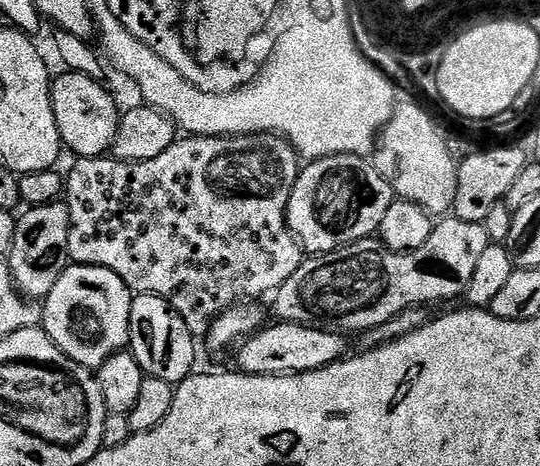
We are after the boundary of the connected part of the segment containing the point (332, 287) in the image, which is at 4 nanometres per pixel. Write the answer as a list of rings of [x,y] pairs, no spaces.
[[[456,216],[446,217],[433,227],[427,244],[414,250],[369,250],[368,241],[344,246],[330,254],[315,254],[306,257],[301,266],[282,286],[276,290],[273,310],[283,322],[303,322],[307,326],[318,326],[321,330],[340,332],[352,336],[362,330],[368,332],[387,324],[405,310],[428,307],[428,302],[449,302],[461,298],[475,276],[475,264],[483,256],[483,248],[491,244],[491,238],[480,222],[464,222]]]

